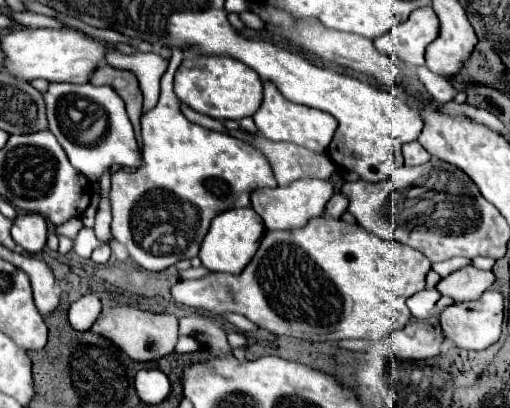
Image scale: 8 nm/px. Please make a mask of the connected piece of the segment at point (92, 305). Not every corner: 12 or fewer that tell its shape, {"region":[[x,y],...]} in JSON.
{"region":[[94,293],[70,305],[68,317],[76,331],[88,331],[102,311]]}

